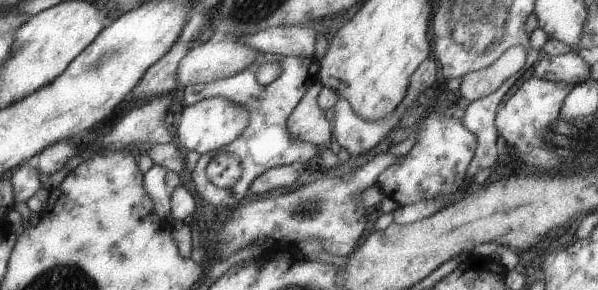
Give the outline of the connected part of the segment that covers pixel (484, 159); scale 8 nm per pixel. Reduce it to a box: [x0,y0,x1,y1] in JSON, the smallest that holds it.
[461,71,523,191]

